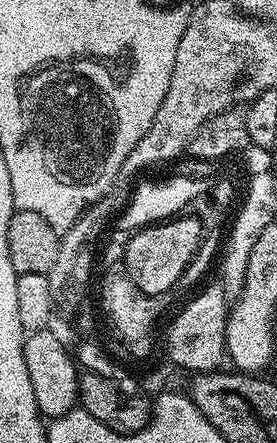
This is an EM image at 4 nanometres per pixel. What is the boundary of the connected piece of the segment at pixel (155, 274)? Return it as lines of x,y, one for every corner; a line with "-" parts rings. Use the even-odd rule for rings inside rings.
176,216
166,221
158,221
152,225
135,231
124,252
127,275
135,281
141,292
152,296
163,296
166,290
171,290
186,275
187,265
199,251
203,240
203,224
198,217

